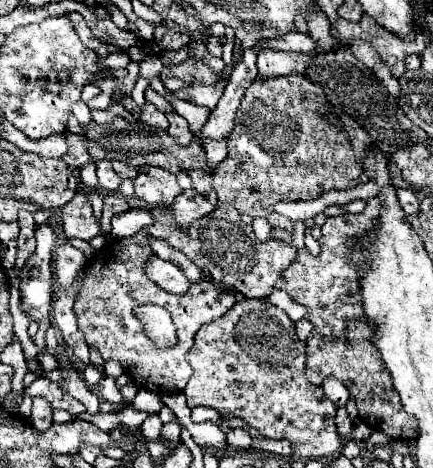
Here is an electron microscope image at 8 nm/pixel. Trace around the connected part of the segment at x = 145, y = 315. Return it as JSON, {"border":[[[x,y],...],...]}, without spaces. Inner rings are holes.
{"border":[[[145,304],[145,306],[135,308],[135,316],[141,320],[145,334],[151,338],[155,346],[169,348],[177,344],[176,328],[165,308]]]}

